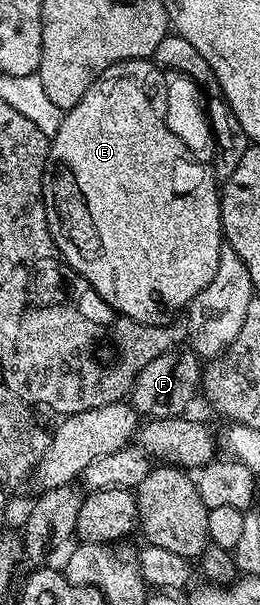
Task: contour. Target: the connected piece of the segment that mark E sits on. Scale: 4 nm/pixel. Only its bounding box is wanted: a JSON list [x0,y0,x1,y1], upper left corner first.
[42,59,224,325]

